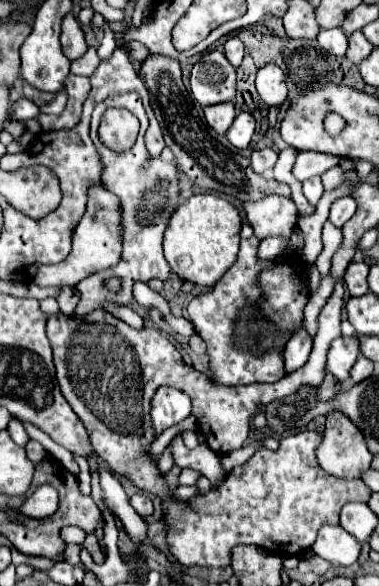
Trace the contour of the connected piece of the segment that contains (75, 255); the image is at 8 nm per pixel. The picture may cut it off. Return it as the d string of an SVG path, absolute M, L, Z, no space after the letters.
M91 183L87 187L87 209L85 209L79 225L75 227L75 233L73 233L73 251L59 265L39 267L39 273L35 275L33 281L39 287L53 287L53 285L73 287L83 277L89 277L91 273L95 273L99 269L107 269L107 267L115 265L121 257L121 241L123 239L121 239L119 199L113 193L107 193L107 189L103 189L101 185Z

